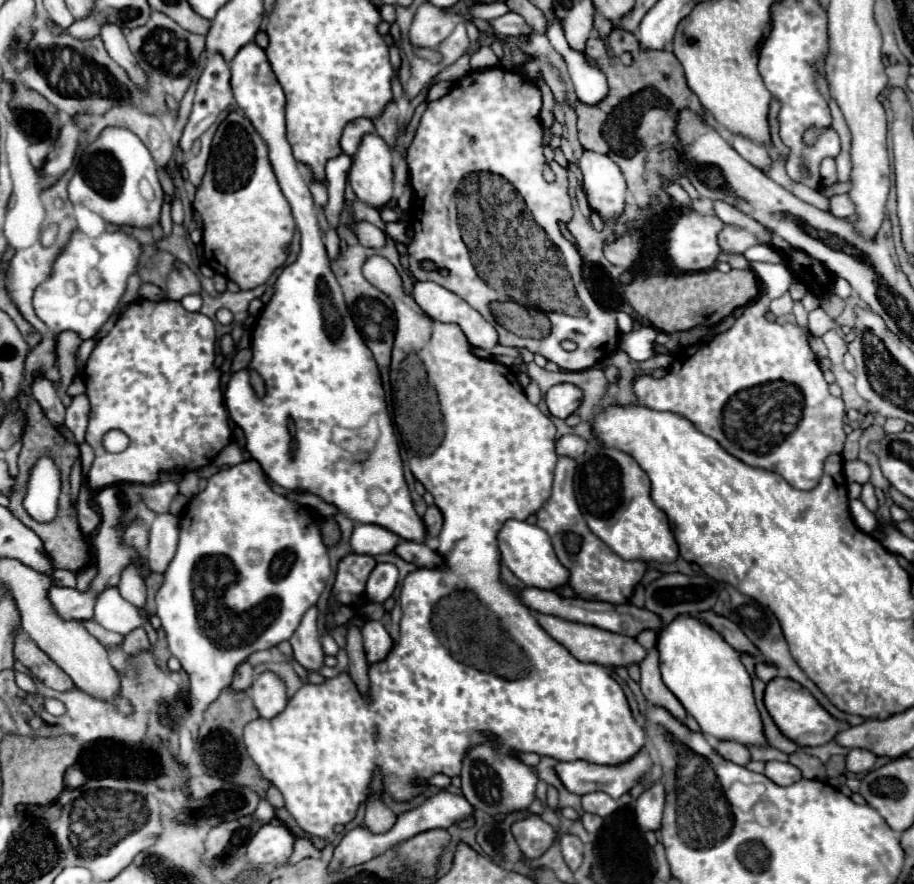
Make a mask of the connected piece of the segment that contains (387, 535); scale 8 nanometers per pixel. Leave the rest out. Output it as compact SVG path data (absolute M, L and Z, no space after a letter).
M357 524L351 536L351 548L357 554L387 554L393 552L393 548L401 542L401 538L395 532L389 532L387 528L381 528L377 524Z

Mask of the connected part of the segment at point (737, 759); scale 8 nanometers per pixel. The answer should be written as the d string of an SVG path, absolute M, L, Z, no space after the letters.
M719 742L717 752L719 752L723 758L727 758L727 760L739 764L739 766L745 766L745 764L751 760L751 754L749 754L747 746L737 744L737 742Z

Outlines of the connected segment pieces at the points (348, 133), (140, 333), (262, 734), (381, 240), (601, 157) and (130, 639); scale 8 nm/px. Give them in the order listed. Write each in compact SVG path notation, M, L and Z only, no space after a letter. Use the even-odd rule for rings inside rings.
M357 118L353 122L349 122L343 130L341 136L341 148L345 154L353 156L357 152L357 144L361 144L361 136L373 132L373 122L367 118Z
M135 300L131 302L107 336L97 340L87 366L85 386L91 400L91 416L85 440L95 450L95 460L89 470L89 488L99 490L117 482L153 484L161 472L199 470L231 442L227 408L221 392L221 372L215 368L215 324L201 312L187 312L175 300ZM123 430L131 444L125 452L111 454L103 448L103 434Z
M369 256L363 266L365 278L385 292L393 304L395 304L395 316L397 316L397 334L393 344L393 362L391 362L391 384L393 384L393 396L395 396L395 424L401 434L405 434L407 442L407 458L409 468L413 476L425 486L427 492L433 494L435 504L441 508L445 524L439 534L439 548L437 552L445 558L447 568L445 570L433 570L433 568L419 568L411 572L403 580L401 588L401 610L403 618L400 621L399 641L393 646L389 656L383 662L369 666L369 700L357 692L357 686L349 678L349 674L339 674L335 678L327 678L321 684L303 684L297 694L287 702L287 708L277 714L271 720L257 718L245 726L245 746L253 762L259 766L261 774L283 794L285 810L295 818L295 822L305 830L309 836L317 836L325 840L327 844L333 842L333 826L335 824L347 824L357 816L357 808L361 802L369 798L371 792L371 780L377 774L383 778L383 790L389 792L389 796L395 802L409 802L417 794L421 794L427 786L419 784L419 780L427 780L439 772L443 774L461 774L461 760L465 758L465 752L477 744L491 744L497 752L505 756L513 756L517 752L537 752L539 756L551 756L559 762L569 760L587 760L593 764L621 764L633 758L645 744L643 728L637 726L637 722L631 716L627 698L621 690L621 686L607 674L607 670L599 664L579 662L575 656L569 654L569 650L561 644L557 644L535 620L533 612L521 604L521 600L501 582L499 576L499 550L497 550L497 532L509 518L523 518L527 520L529 514L535 514L551 496L551 484L553 484L553 470L557 464L555 454L555 424L537 408L533 406L521 384L515 378L515 372L499 362L483 360L471 354L469 342L461 328L457 324L443 324L433 318L429 318L419 304L403 290L403 280L397 272L397 268L383 256Z
M355 222L355 234L367 248L383 248L387 244L387 234L369 222Z
M583 150L579 160L589 206L603 220L617 220L625 210L627 184L619 166L605 154Z
M135 628L131 634L127 634L125 642L123 642L123 648L125 648L127 654L139 654L139 652L149 650L151 644L149 644L145 628Z

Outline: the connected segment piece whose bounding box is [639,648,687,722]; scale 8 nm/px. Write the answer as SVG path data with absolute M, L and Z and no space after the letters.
M657 648L649 650L649 654L639 662L639 666L641 666L641 680L639 680L639 684L641 684L641 690L643 690L645 698L647 698L647 702L667 708L677 720L685 722L683 720L687 716L685 708L681 706L681 702L675 698L675 694L661 680Z

